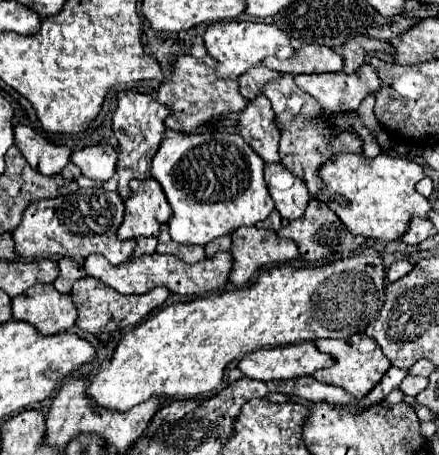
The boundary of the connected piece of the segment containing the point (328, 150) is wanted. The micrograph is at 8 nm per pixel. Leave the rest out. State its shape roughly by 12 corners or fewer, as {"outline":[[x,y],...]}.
{"outline":[[293,75],[269,81],[281,123],[281,163],[321,193],[319,165],[361,153],[361,139],[335,131]]}

